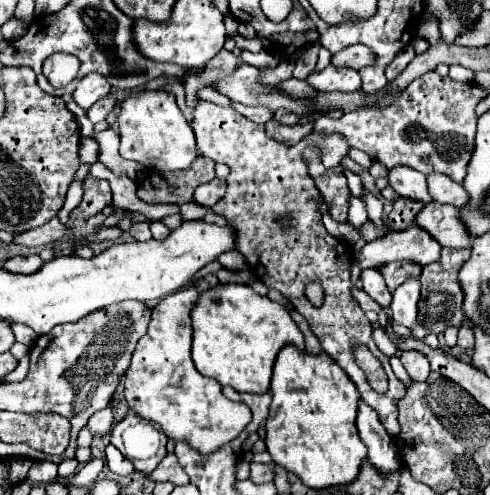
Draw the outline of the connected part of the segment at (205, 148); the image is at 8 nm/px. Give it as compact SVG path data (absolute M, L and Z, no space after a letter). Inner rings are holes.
M203 100L193 110L191 124L199 154L211 158L213 162L223 162L231 170L227 176L227 194L213 206L213 210L233 228L237 228L237 250L247 258L247 262L251 260L255 274L267 288L277 288L295 306L295 310L305 316L323 350L353 380L361 400L379 412L379 420L383 422L385 430L391 438L395 438L399 434L397 402L405 396L407 388L401 380L395 378L389 358L381 354L373 342L371 322L351 294L353 252L343 240L327 234L321 222L321 212L317 208L321 194L317 192L315 182L307 172L307 164L301 158L301 152L307 146L317 146L323 156L323 166L337 168L351 146L345 142L345 138L341 138L341 134L327 136L317 130L311 130L299 144L287 146L265 136L265 126L251 122L231 108ZM283 218L289 218L289 228L281 224ZM309 282L319 282L325 288L325 304L321 308L313 308L313 304L303 294L303 288ZM355 344L367 346L383 364L389 378L387 392L379 394L369 386L363 370L355 364Z

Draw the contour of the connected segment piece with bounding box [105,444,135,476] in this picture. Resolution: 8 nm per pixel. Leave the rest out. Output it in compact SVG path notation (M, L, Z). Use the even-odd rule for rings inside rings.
M107 444L107 448L105 448L105 458L107 458L107 466L109 466L115 474L119 474L119 476L131 476L131 474L135 472L133 464L131 464L113 444Z

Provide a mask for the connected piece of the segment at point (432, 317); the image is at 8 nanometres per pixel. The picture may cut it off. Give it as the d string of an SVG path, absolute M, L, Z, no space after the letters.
M443 248L441 258L437 262L431 262L429 266L423 266L421 272L421 300L419 300L419 318L425 322L425 326L433 334L443 334L447 326L459 326L463 324L463 294L459 286L459 270L463 262L469 258L471 250L453 250Z

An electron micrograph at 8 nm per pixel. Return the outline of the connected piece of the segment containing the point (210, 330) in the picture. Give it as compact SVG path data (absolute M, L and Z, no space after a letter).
M221 284L215 288L215 296L219 302L213 302L211 296L203 296L199 304L193 308L193 362L195 368L203 376L215 378L221 386L231 386L237 392L247 392L247 394L265 394L269 392L269 382L271 382L271 372L275 358L279 350L287 344L293 344L299 350L305 350L303 334L297 328L297 324L291 320L289 312L269 300L267 296L259 296L251 286L245 284Z

